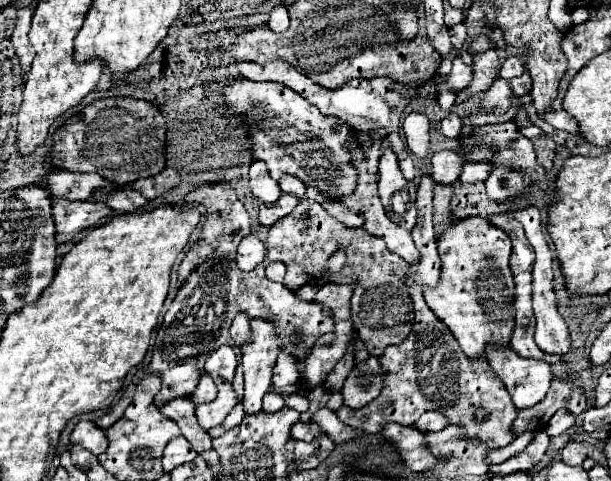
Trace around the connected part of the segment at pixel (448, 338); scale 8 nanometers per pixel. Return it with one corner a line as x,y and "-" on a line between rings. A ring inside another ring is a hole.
427,171
421,173
421,181
417,185
417,225
411,229
413,241
419,247
421,261
415,265
415,271
407,277
407,289
411,293
415,305
415,323
411,335
401,345
391,345
385,349
385,355
379,359
383,367
383,391
377,399
373,399
367,407
355,411
349,407
341,407
337,417
351,427
361,429
363,433
379,433
387,423
413,425
423,411
439,411
449,419
449,425
459,425
467,431
467,437
479,439
489,449
501,449
515,441
511,431
517,409
511,403
507,389
501,379
491,371
485,359
467,359
451,335
451,331
435,317
435,313
427,307
423,299
423,287
429,285
429,247
437,247
435,229
431,223
431,199
433,199
435,181
-
483,409
489,413
489,419
479,423
475,413

